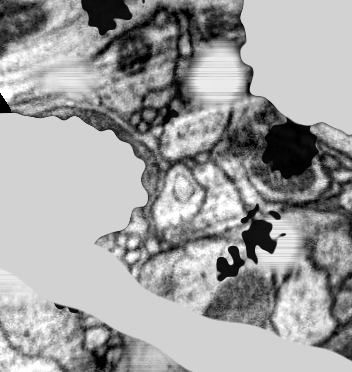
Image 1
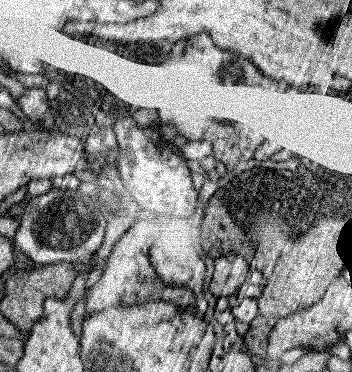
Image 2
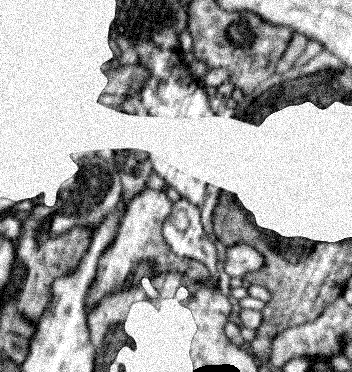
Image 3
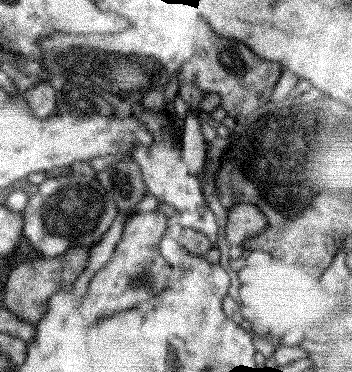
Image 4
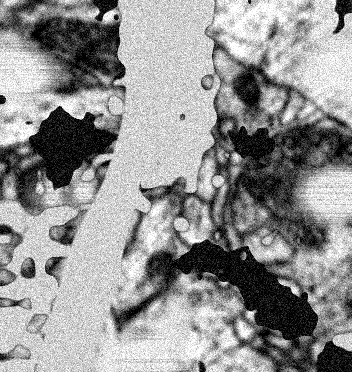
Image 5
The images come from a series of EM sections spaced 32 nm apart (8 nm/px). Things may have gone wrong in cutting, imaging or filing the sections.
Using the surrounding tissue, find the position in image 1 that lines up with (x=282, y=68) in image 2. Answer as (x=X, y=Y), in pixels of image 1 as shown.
(x=79, y=53)

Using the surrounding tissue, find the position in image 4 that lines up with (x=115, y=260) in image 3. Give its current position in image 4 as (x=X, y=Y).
(x=111, y=280)

